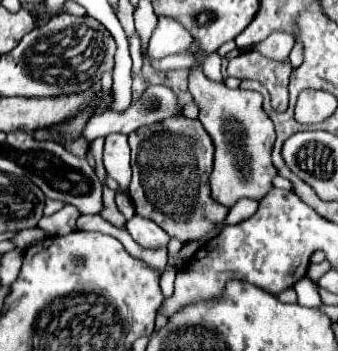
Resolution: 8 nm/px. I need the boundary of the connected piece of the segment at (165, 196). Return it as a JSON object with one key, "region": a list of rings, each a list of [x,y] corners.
{"region":[[[170,118],[156,126],[144,126],[128,138],[132,148],[130,198],[136,214],[154,220],[182,244],[196,242],[202,248],[216,234],[216,226],[226,220],[230,208],[212,198],[208,178],[214,162],[214,144],[200,120]]]}

